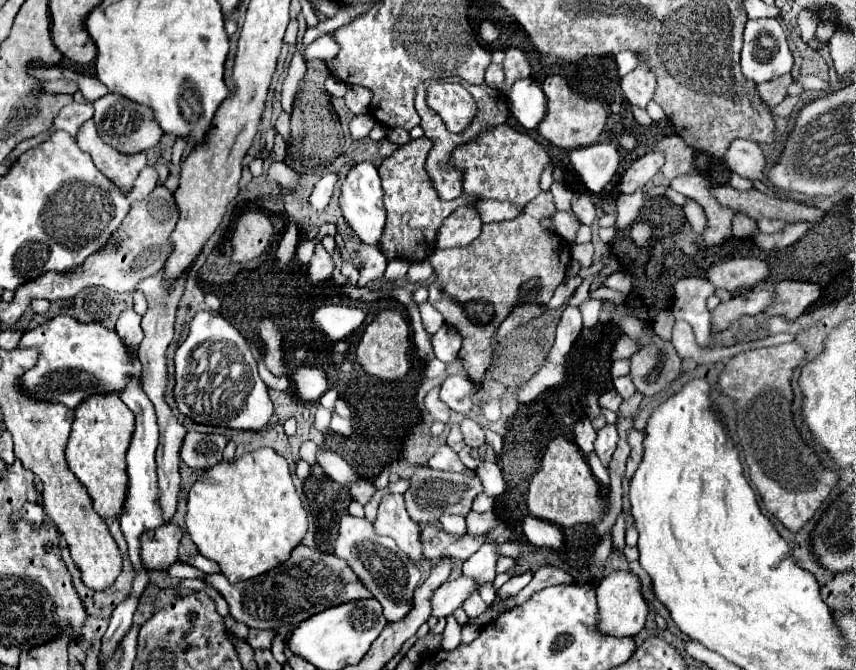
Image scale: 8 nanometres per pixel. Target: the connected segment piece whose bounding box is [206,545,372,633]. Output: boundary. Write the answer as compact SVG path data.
M298 545L286 563L260 577L232 585L222 573L216 573L208 575L206 581L224 595L236 621L242 621L254 629L272 629L278 633L288 633L294 625L328 607L356 599L372 599L372 593L362 585L344 559L314 551L306 545Z

